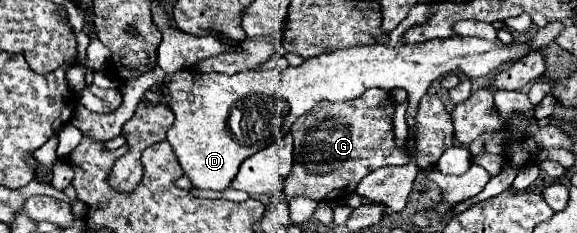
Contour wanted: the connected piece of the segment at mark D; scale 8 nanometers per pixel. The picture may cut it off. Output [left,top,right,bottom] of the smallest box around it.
[165,36,533,190]

